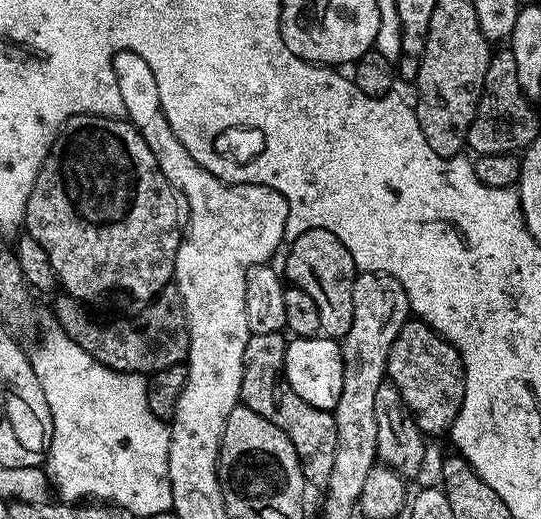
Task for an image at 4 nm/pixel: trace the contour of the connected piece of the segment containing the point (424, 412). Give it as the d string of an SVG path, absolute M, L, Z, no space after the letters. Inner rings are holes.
M420 319L406 321L395 343L391 343L385 371L422 433L448 434L452 430L465 394L465 364L461 362L459 351L446 337L439 336Z

